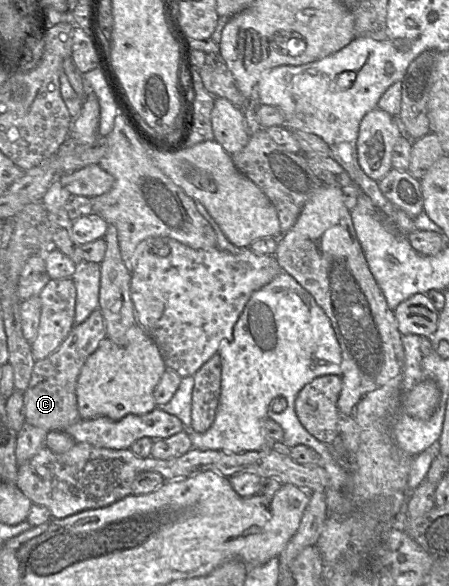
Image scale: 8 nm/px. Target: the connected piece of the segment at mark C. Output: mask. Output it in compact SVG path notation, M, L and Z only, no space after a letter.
M97 308L83 323L72 328L57 350L45 359L35 361L29 385L24 391L26 423L52 431L64 430L80 419L76 396L77 379L85 361L105 337L105 322Z

